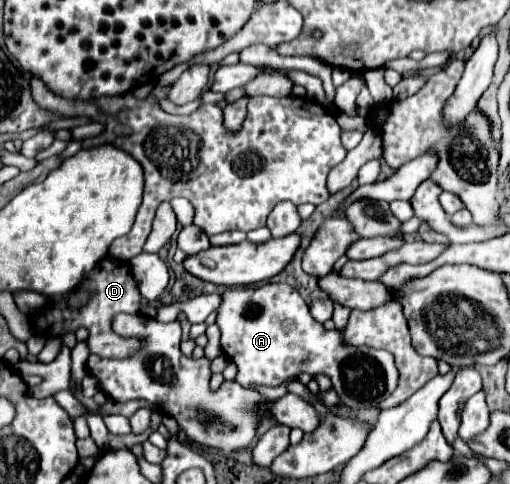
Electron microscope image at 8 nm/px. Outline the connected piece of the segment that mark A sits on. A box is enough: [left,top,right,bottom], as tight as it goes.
[217,284,397,408]

